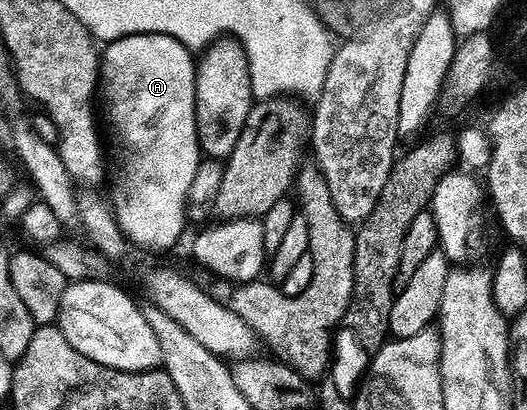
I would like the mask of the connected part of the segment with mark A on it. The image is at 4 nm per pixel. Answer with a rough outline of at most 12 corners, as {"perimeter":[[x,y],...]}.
{"perimeter":[[172,35],[102,48],[127,239],[183,235],[201,162],[192,52]]}

